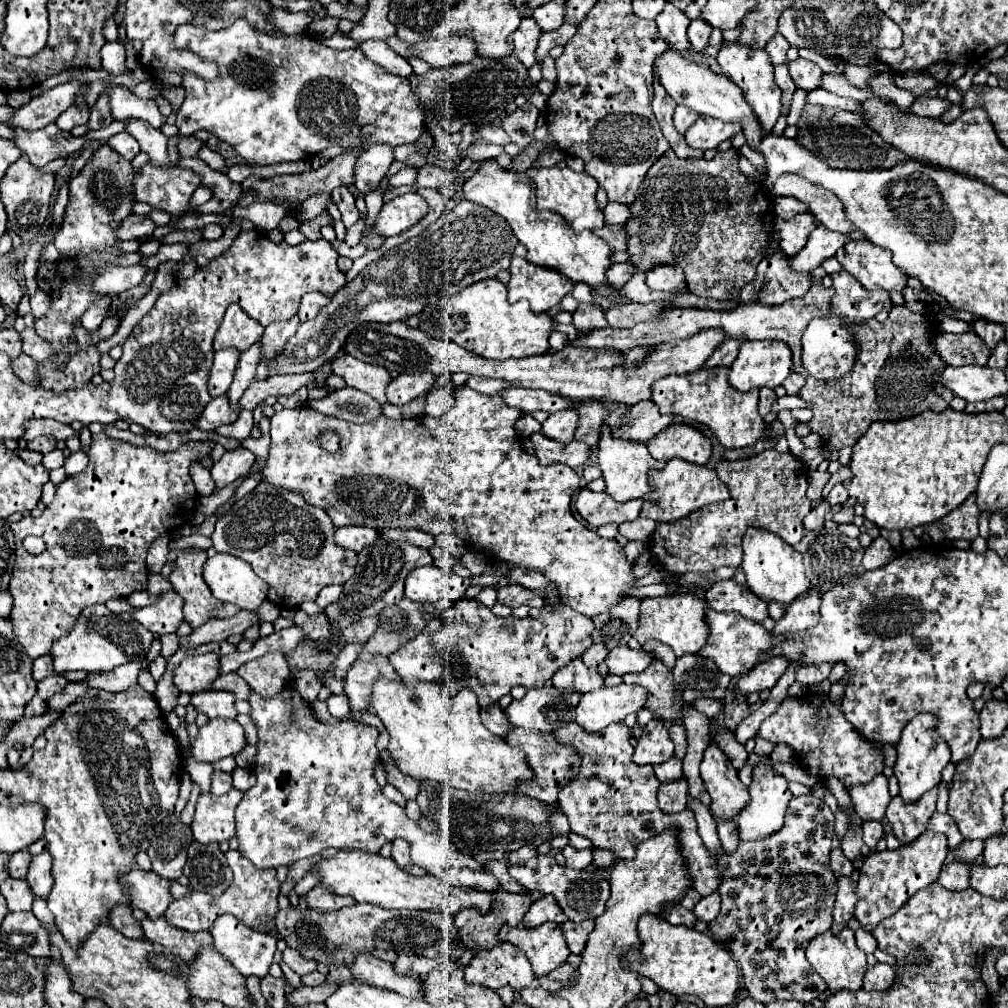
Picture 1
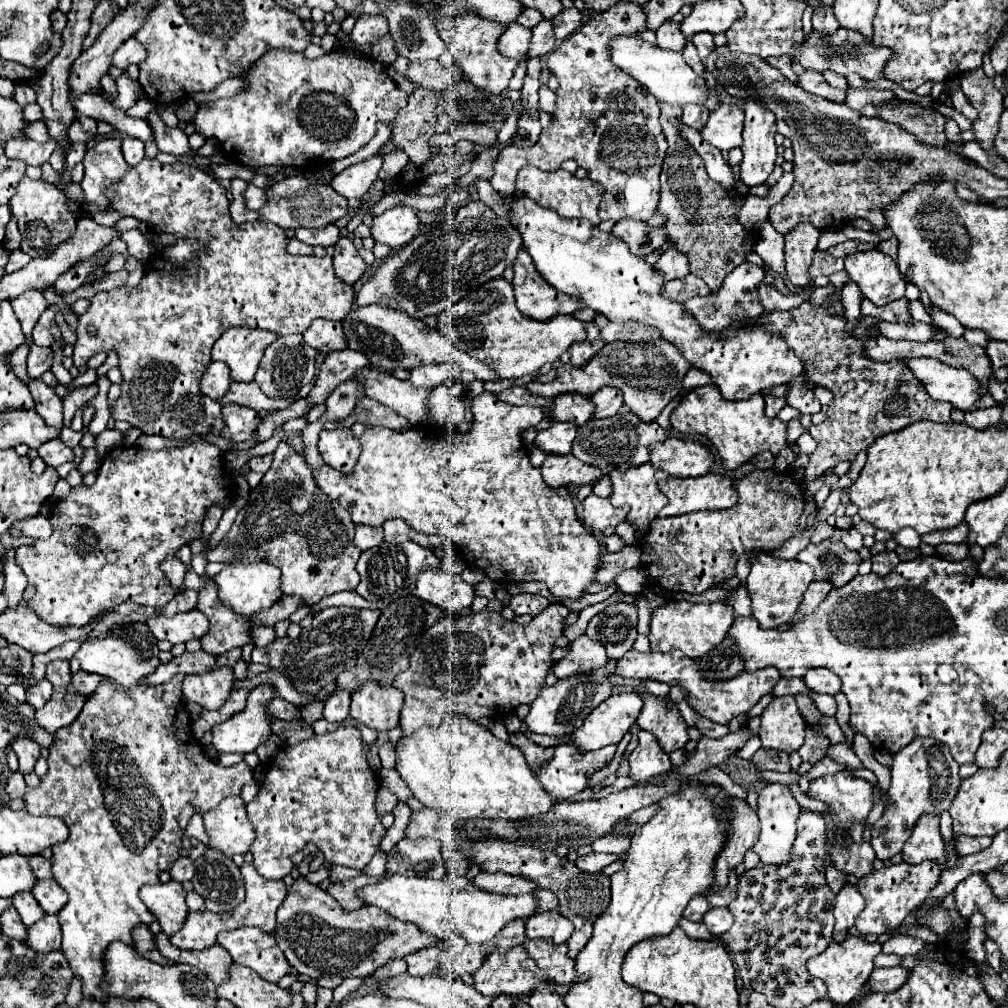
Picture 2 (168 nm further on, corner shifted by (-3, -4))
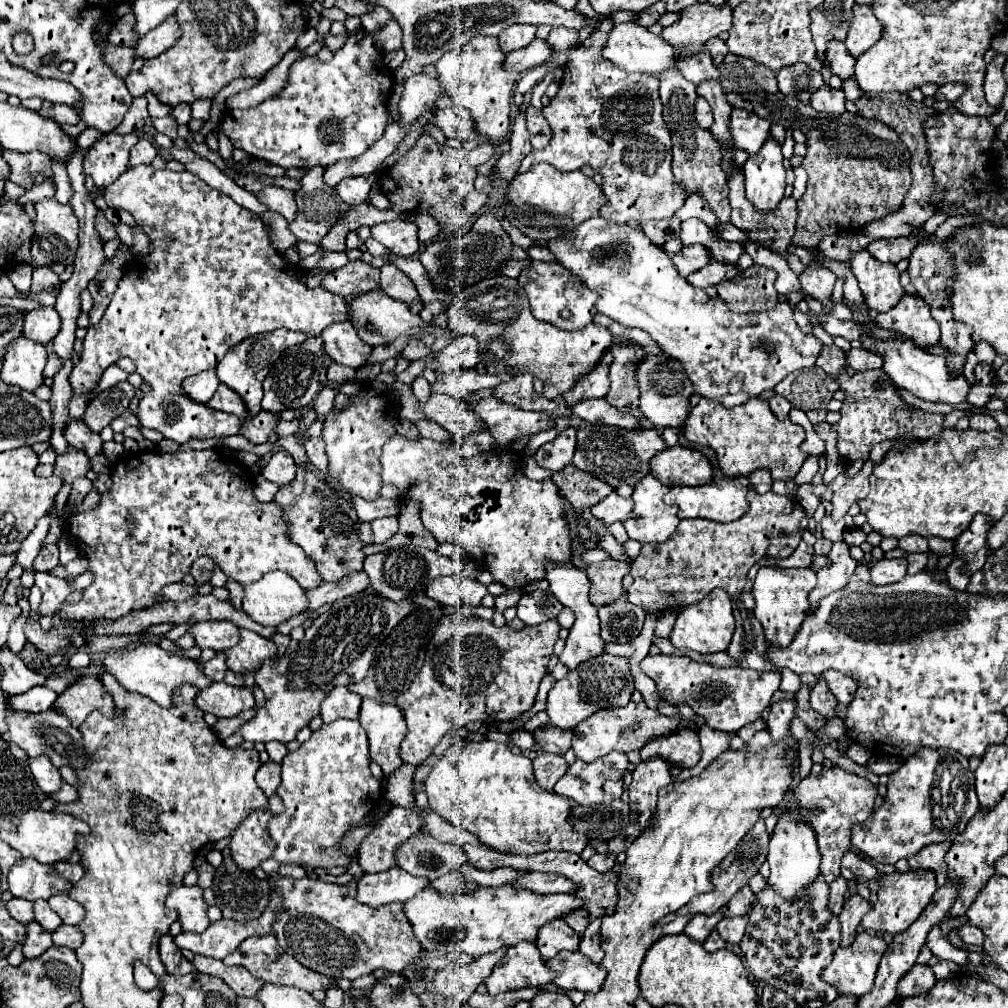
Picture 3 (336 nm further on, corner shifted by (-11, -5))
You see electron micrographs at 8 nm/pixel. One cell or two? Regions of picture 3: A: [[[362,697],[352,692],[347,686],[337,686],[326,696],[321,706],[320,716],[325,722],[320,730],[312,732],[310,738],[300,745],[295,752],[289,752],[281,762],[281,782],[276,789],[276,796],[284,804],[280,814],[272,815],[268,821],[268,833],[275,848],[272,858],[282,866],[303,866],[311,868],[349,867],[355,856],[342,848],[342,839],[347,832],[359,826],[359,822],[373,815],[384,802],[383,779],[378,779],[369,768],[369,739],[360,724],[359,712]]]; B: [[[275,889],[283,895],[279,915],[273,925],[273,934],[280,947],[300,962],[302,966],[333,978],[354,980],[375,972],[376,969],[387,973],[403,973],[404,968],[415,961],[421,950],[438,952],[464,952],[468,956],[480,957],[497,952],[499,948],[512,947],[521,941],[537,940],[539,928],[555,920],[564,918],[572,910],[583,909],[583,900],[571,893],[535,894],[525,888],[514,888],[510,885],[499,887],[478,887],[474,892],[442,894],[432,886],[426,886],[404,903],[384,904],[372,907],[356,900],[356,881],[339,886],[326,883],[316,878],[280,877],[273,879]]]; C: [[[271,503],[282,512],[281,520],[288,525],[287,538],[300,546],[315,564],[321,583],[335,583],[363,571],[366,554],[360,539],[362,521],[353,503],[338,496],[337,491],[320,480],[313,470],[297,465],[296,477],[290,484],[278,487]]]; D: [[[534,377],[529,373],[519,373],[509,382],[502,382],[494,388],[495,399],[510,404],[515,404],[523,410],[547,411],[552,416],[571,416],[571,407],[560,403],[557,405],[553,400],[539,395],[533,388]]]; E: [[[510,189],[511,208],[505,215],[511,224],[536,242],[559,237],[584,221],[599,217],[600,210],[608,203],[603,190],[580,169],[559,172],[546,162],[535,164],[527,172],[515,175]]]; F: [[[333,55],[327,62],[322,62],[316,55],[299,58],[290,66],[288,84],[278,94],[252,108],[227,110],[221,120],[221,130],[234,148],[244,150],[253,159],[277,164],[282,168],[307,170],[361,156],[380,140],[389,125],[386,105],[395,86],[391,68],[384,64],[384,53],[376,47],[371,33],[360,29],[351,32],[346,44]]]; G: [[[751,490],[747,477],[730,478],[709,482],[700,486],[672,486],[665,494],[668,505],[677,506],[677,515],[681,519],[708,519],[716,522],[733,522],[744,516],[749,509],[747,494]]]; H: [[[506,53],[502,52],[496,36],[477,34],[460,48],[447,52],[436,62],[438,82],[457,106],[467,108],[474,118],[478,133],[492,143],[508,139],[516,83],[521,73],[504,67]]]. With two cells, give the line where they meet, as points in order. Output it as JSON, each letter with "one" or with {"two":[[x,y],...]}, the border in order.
{"A":{"two":[[357,719],[339,717],[329,723],[325,723]]},"B":{"two":[[402,904],[403,913],[415,939],[422,949]]},"C":"one","D":"one","E":"one","F":"one","G":"one","H":"one"}

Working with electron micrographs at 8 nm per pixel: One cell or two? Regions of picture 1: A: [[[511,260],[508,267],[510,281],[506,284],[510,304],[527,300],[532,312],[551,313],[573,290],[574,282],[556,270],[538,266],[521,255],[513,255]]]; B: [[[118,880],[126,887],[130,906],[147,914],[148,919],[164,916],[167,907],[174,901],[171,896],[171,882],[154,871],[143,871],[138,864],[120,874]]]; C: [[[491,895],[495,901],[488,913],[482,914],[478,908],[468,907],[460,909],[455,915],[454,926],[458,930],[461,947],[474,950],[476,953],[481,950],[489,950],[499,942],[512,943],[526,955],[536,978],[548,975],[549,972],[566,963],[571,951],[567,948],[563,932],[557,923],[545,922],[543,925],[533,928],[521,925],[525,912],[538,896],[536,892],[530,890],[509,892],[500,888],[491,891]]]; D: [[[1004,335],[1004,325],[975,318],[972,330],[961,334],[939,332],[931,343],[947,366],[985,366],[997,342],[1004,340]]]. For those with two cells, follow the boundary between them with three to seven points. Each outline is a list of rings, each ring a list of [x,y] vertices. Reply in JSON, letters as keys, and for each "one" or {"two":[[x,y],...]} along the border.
{"A":"one","B":"one","C":{"two":[[520,925],[510,926],[504,924],[496,934],[496,938],[499,941]]},"D":{"two":[[971,330],[981,340],[991,350]]}}

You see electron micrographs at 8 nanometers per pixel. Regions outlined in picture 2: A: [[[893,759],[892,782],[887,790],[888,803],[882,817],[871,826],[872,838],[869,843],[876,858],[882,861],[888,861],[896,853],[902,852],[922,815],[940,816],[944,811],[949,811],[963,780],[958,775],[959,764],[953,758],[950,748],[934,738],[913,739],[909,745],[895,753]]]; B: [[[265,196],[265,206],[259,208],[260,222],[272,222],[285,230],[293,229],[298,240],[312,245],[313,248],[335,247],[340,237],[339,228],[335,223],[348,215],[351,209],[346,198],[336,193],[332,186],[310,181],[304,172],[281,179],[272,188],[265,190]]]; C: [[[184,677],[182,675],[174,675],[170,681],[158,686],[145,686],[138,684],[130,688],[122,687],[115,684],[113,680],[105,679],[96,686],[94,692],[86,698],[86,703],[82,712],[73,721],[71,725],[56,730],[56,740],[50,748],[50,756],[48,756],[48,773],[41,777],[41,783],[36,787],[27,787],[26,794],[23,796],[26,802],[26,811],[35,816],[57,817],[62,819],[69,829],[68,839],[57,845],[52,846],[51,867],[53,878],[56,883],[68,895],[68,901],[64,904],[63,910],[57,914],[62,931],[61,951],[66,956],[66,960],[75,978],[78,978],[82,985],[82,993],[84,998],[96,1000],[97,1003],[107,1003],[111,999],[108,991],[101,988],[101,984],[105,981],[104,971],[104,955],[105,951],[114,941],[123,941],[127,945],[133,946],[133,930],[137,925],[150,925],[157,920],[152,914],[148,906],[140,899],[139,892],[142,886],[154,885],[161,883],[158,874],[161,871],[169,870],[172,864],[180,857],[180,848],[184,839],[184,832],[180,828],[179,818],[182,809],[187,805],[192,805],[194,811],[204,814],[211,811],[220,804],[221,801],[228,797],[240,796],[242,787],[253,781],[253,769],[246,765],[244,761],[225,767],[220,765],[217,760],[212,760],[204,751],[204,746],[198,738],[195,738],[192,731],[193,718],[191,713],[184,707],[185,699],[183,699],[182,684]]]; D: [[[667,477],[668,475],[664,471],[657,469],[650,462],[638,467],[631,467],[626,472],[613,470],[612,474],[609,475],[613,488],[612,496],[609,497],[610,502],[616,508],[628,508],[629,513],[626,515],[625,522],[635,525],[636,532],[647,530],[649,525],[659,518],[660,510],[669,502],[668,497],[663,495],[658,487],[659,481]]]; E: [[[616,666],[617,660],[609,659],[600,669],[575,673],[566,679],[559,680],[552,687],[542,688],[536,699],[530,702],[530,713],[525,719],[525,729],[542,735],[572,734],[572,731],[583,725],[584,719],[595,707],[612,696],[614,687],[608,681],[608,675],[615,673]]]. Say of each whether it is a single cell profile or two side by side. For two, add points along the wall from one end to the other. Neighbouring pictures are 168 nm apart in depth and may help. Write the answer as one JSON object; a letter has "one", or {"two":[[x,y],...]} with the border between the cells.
{"A":"one","B":{"two":[[334,224],[327,224],[315,229],[303,227],[294,229]]},"C":"one","D":"one","E":"one"}

